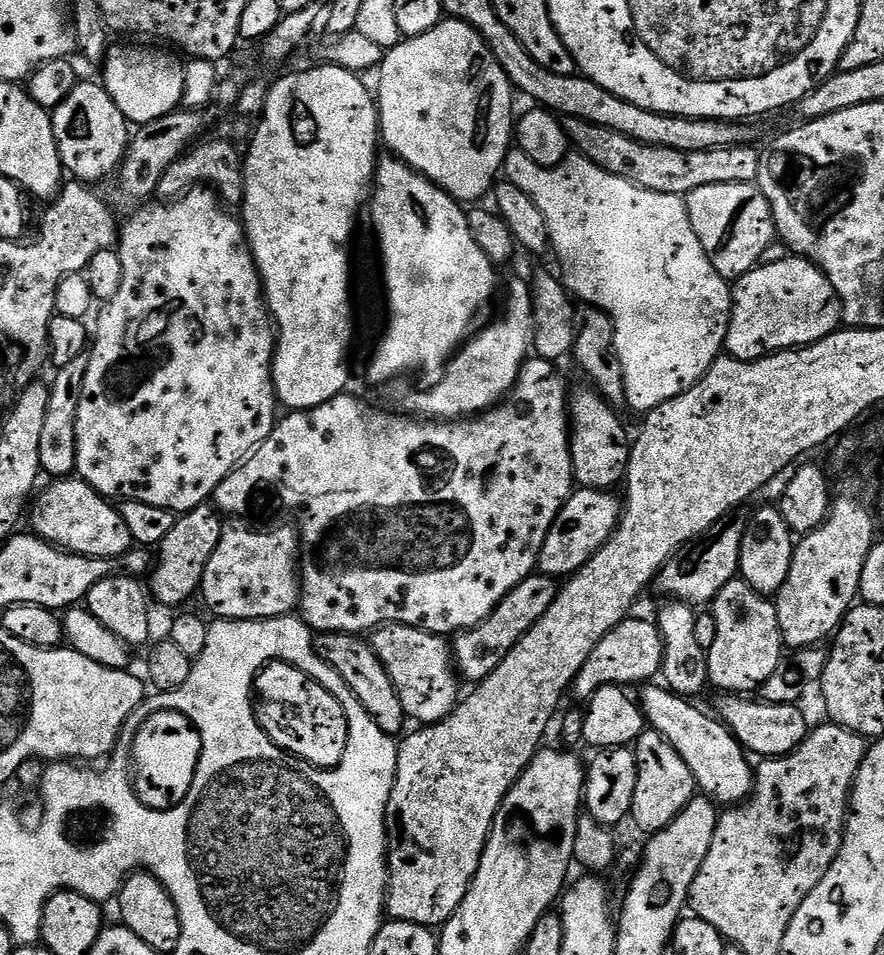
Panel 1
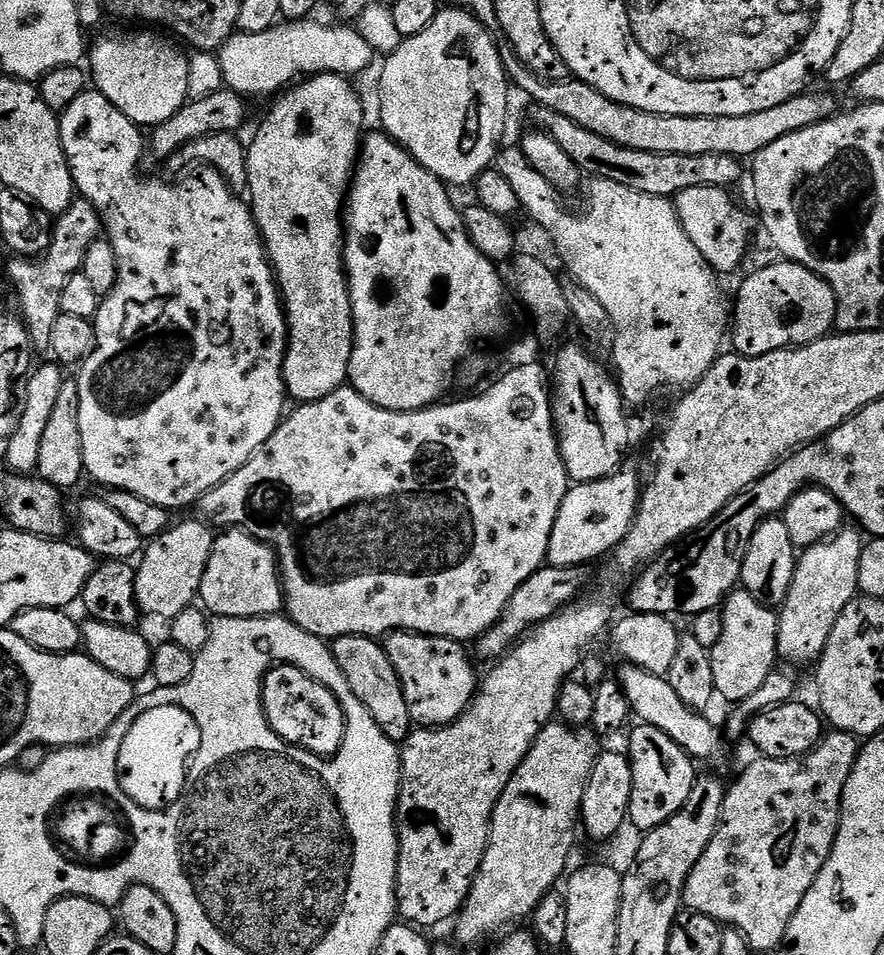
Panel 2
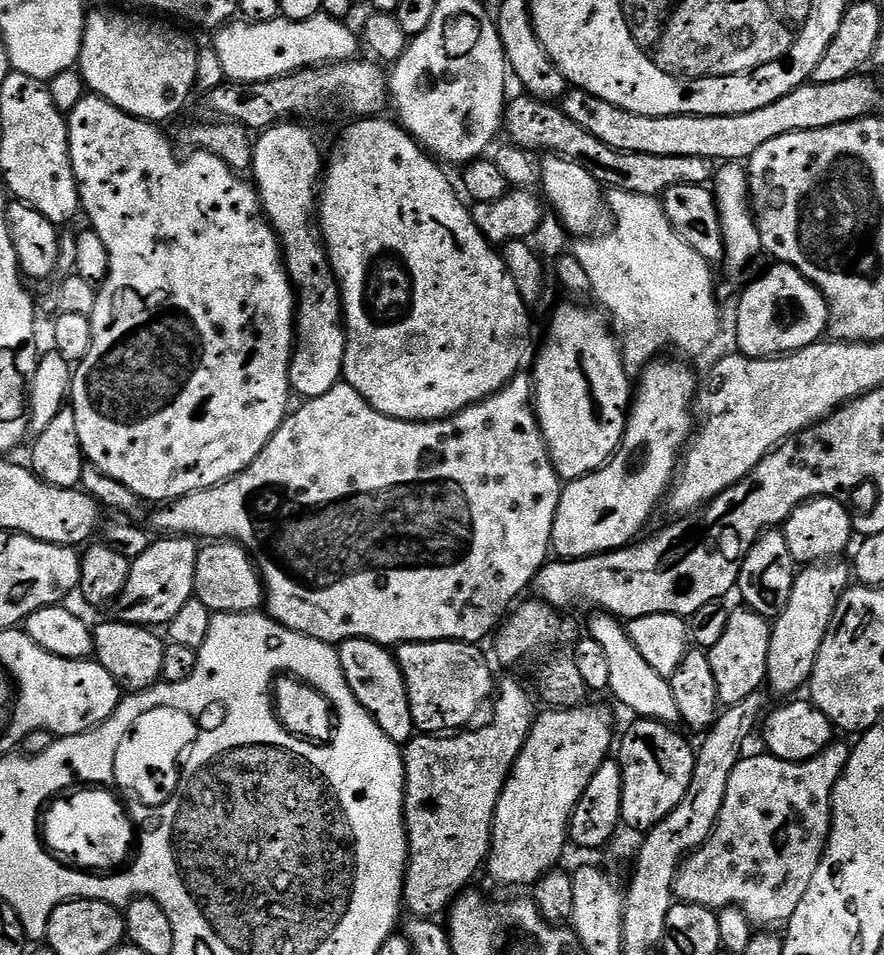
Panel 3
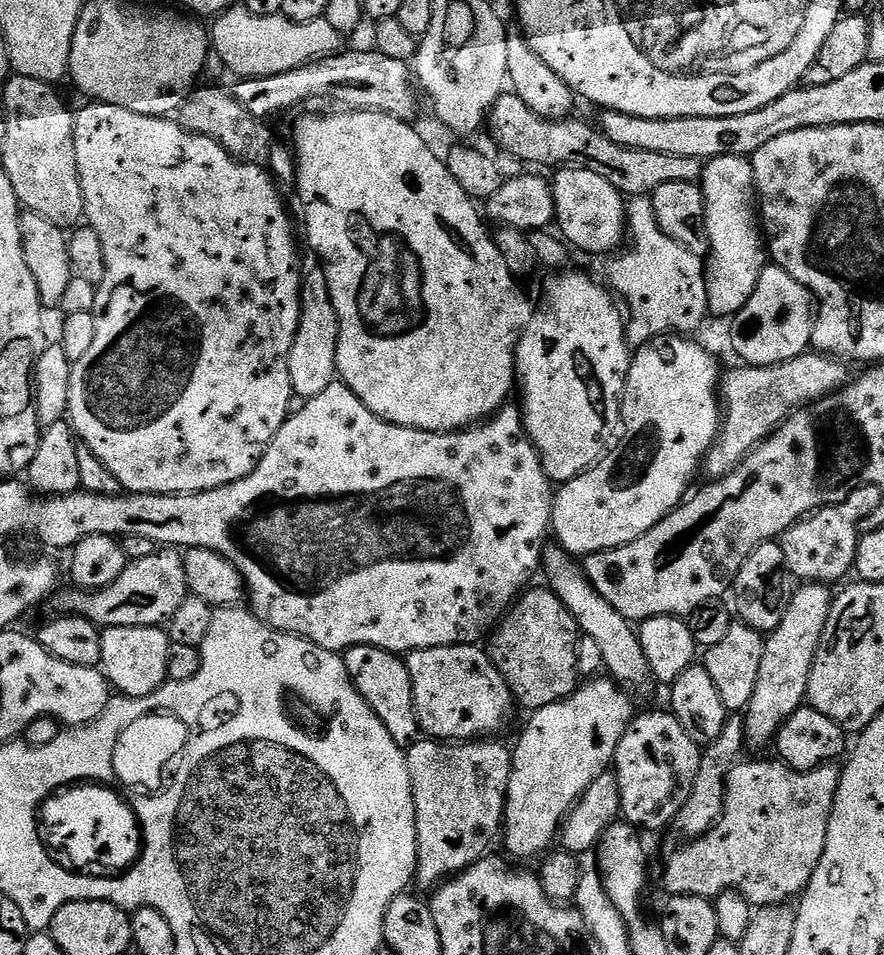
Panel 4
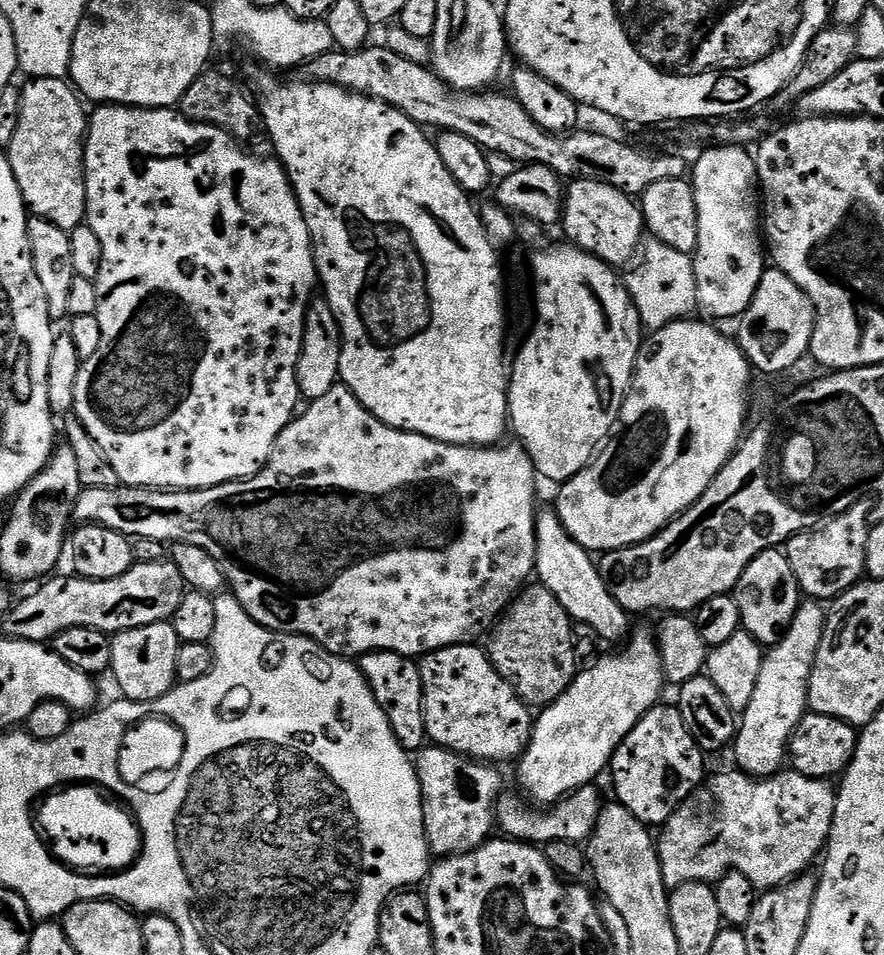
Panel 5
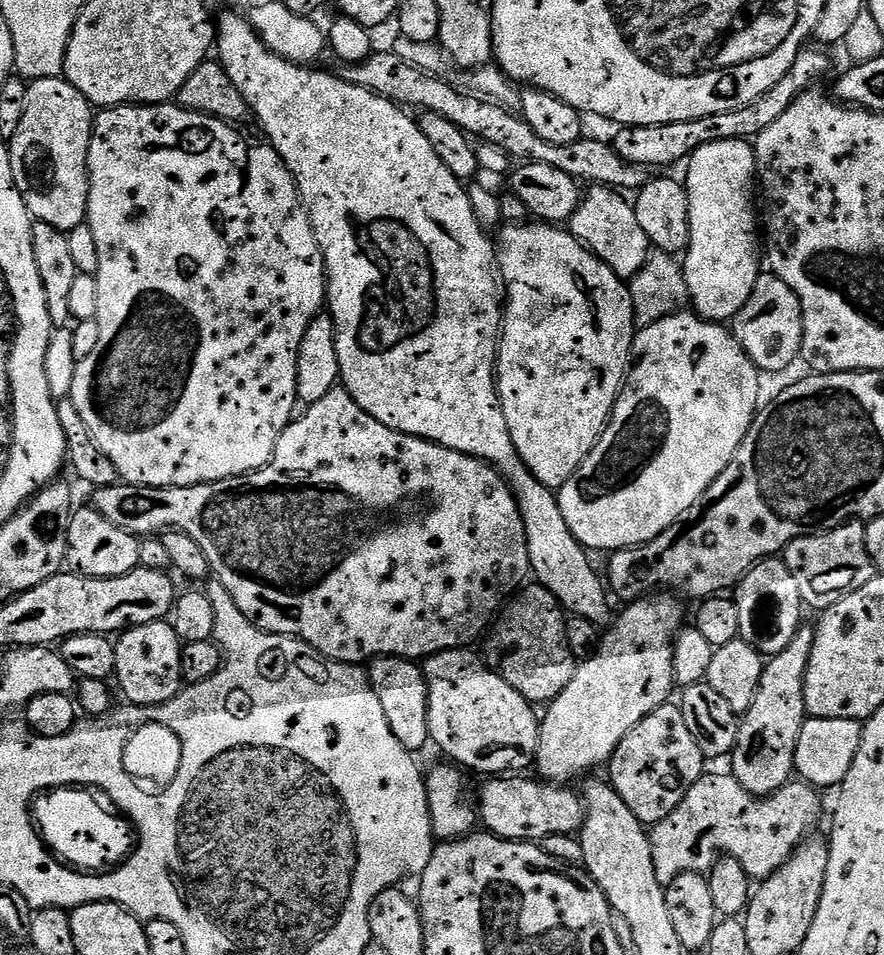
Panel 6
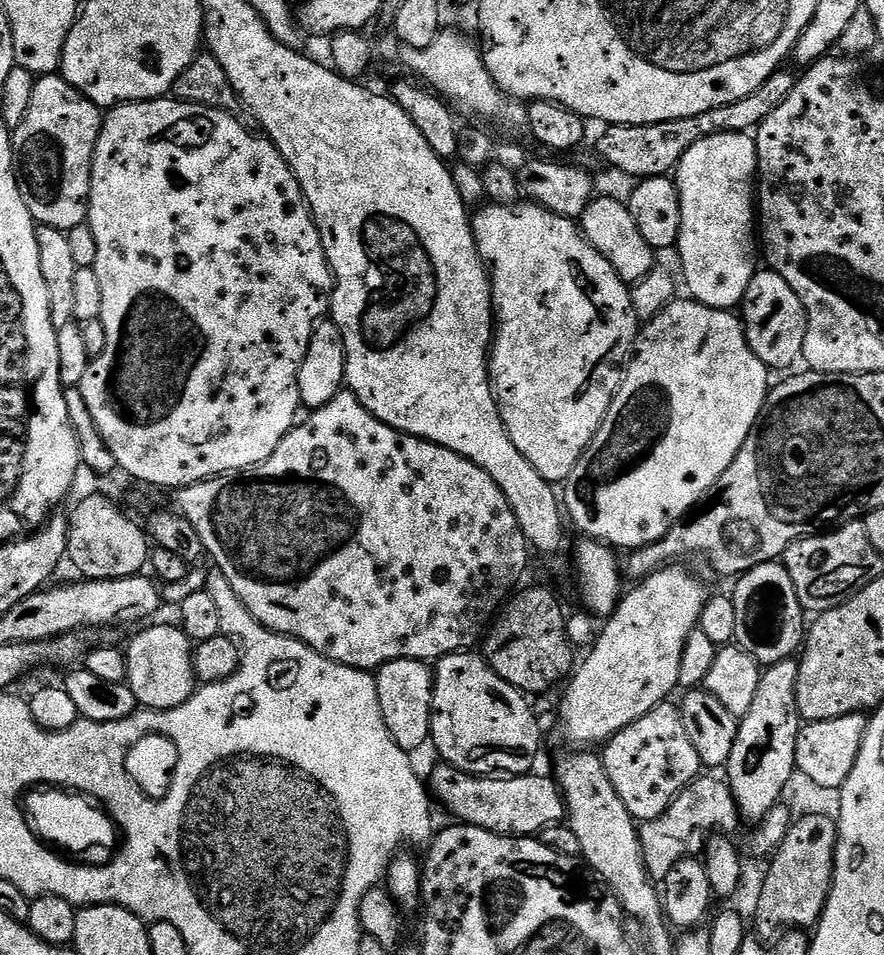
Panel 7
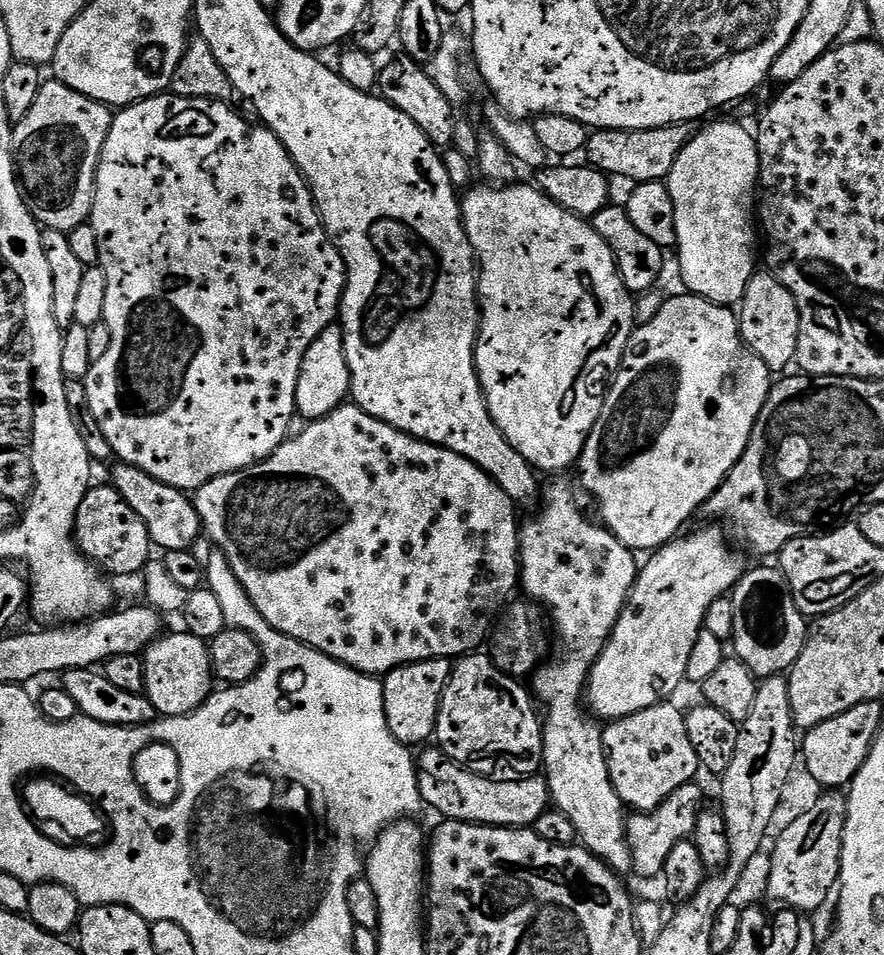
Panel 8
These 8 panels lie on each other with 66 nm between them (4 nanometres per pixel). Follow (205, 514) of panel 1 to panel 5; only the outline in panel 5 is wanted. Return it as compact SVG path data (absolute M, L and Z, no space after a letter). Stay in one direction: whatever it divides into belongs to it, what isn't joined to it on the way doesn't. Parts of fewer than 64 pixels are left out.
M168 558L158 564L133 563L126 574L118 574L118 578L109 580L83 580L75 574L60 575L45 579L33 596L25 600L17 599L13 603L2 617L5 637L44 644L55 641L62 630L71 628L93 628L115 634L134 630L138 626L163 624L171 621L186 591L182 574L178 574L178 566L174 566Z

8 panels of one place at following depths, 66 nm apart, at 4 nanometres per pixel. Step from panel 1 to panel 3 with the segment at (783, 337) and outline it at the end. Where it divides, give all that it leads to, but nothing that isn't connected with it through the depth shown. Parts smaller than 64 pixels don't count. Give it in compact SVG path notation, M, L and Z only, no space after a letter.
M779 262L771 265L769 272L764 272L740 296L740 305L736 308L736 344L746 356L767 358L783 356L789 352L797 352L806 346L817 343L820 335L828 332L828 303L814 285L790 264Z

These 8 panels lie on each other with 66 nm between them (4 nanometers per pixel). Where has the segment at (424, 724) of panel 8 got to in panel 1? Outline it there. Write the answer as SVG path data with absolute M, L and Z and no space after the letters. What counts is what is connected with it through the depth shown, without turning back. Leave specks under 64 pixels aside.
M326 632L315 637L314 647L321 658L338 672L347 686L350 686L350 690L362 702L370 718L374 718L378 730L384 730L393 738L399 737L405 731L406 717L402 710L402 698L398 698L398 690L394 690L394 682L390 682L386 666L382 666L378 654L374 654L367 639L350 632Z

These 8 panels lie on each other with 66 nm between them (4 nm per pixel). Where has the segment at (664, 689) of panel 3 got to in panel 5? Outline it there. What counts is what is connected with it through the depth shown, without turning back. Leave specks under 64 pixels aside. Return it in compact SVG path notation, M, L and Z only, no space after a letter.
M554 510L536 513L536 566L534 576L539 583L554 594L562 606L569 612L577 625L585 624L592 632L597 632L604 640L623 641L629 635L629 613L606 590L602 574L594 563L593 553L584 548L562 526L560 516Z

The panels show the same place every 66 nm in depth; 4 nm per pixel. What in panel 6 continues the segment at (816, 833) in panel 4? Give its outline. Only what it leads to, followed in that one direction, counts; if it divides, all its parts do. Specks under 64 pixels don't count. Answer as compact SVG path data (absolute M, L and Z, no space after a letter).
M730 774L702 775L698 782L694 782L694 786L690 786L690 790L686 790L686 798L678 802L678 806L669 816L662 818L662 822L651 825L648 841L654 854L654 874L660 884L667 886L680 874L707 874L714 862L725 854L742 862L750 878L763 878L774 874L788 861L792 851L815 829L812 827L820 820L820 796L817 789L803 782L783 784L769 796L752 796Z

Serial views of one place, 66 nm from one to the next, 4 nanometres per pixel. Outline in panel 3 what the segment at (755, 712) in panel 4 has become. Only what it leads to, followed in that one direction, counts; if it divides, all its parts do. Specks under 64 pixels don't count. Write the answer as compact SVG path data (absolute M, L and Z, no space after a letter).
M826 562L797 571L796 581L790 590L790 602L786 602L786 610L782 610L782 614L775 617L770 638L766 684L773 693L776 691L778 695L784 696L780 698L791 697L796 694L791 692L798 691L803 684L805 687L812 679L818 650L822 650L822 638L826 638L826 630L830 630L830 622L842 594L850 587L849 565L847 568L840 563L844 562Z

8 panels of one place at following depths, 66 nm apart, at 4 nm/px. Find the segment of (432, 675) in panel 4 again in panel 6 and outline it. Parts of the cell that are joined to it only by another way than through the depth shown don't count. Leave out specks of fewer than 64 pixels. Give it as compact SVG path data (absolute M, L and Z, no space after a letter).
M455 648L427 657L422 667L428 681L428 735L431 743L437 744L453 765L464 770L473 768L476 772L492 772L488 774L520 774L523 768L533 767L541 717L537 709L513 686L492 672L479 655L476 657L472 650Z

